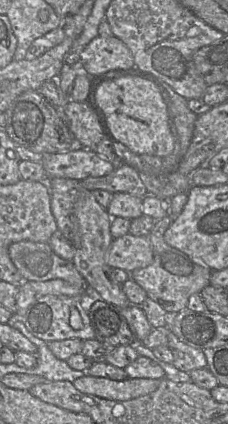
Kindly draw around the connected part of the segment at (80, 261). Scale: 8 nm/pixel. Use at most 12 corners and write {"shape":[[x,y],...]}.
{"shape":[[48,179],[58,229],[92,293],[131,305],[108,277],[112,217],[79,180]]}

